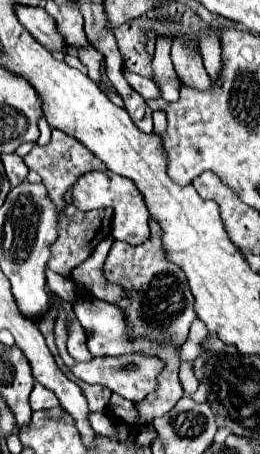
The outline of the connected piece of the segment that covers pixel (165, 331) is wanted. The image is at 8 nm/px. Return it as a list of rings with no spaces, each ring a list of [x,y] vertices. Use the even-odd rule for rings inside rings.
[[[152,221],[150,239],[138,247],[128,245],[124,241],[114,241],[108,259],[104,263],[104,275],[112,283],[120,283],[126,289],[124,301],[118,305],[126,311],[134,325],[134,335],[148,335],[158,341],[168,341],[174,345],[182,345],[188,337],[188,327],[196,319],[194,311],[194,295],[188,287],[188,279],[184,271],[166,257],[162,247],[162,229]]]

